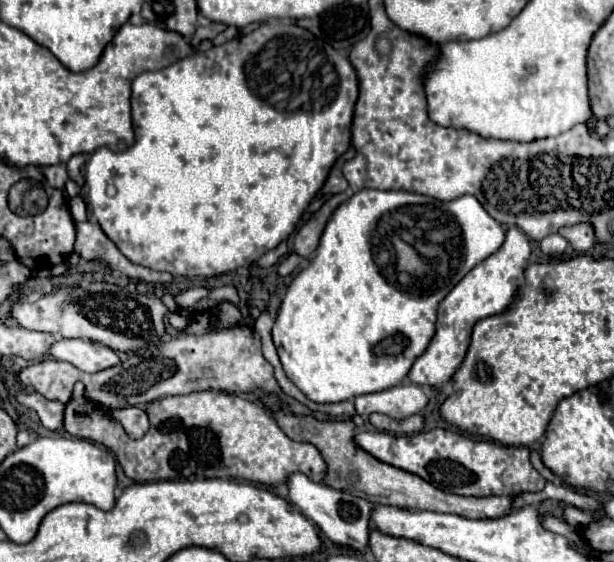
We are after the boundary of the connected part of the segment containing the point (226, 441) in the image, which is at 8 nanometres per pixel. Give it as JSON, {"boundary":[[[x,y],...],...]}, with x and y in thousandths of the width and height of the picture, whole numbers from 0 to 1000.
{"boundary":[[[125,681],[122,706],[109,717],[109,728],[106,728],[106,763],[109,770],[122,778],[158,785],[178,795],[191,810],[191,820],[200,831],[204,845],[223,859],[262,856],[262,852],[383,849],[383,852],[402,852],[412,859],[451,867],[451,863],[467,859],[467,852],[480,838],[500,845],[513,859],[523,859],[533,845],[533,824],[513,792],[474,785],[428,724],[396,706],[386,706],[366,696],[324,696],[311,703],[288,703],[288,706],[269,706],[262,714],[249,714],[239,721],[236,731],[243,738],[246,760],[233,781],[217,785],[204,774],[200,760],[174,738],[178,731],[171,724],[155,724],[148,714],[135,710],[135,689],[132,681]]]}

